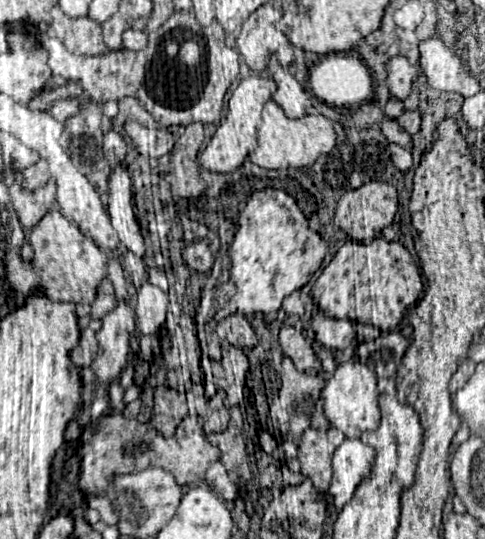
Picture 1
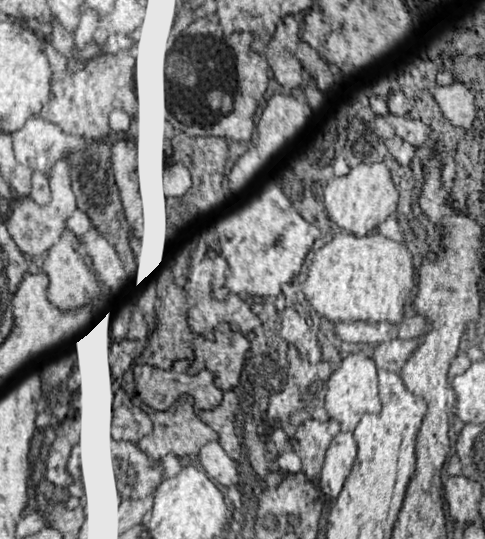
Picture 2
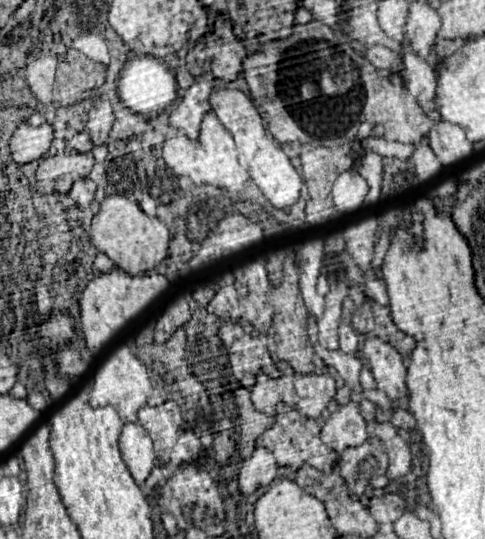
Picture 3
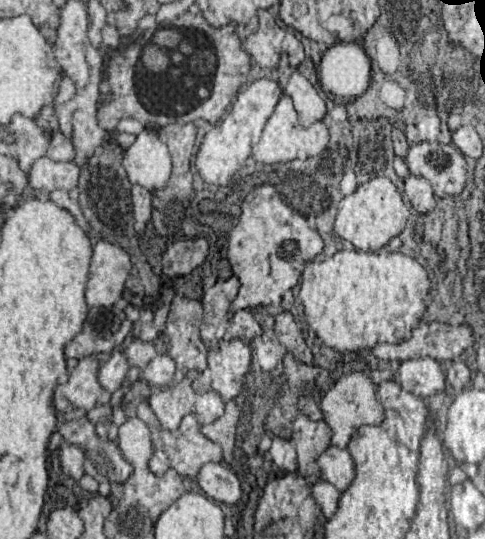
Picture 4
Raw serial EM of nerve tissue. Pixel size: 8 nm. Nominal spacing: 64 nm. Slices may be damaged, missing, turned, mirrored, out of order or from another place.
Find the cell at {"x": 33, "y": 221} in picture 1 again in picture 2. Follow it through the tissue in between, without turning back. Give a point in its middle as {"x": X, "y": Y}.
{"x": 34, "y": 229}

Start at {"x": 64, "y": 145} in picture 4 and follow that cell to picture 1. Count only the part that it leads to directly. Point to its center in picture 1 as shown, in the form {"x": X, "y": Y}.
{"x": 35, "y": 177}

